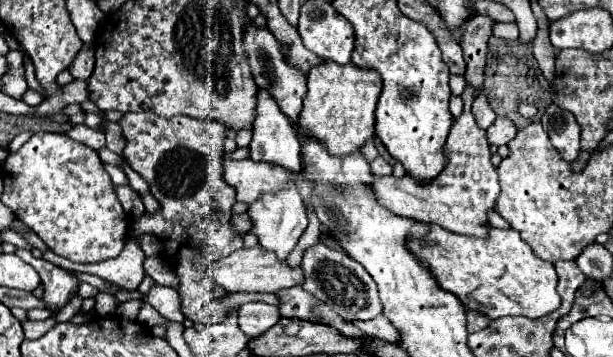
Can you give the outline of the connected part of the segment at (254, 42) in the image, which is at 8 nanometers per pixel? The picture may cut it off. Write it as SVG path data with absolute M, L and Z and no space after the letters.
M251 20L247 22L247 30L245 30L245 52L249 54L249 64L253 70L253 78L257 82L259 88L267 88L273 98L277 98L281 110L285 110L285 114L291 118L291 122L297 124L297 116L301 112L301 104L303 104L303 96L307 92L305 86L305 74L299 72L293 66L287 66L285 60L281 58L283 52L279 48L279 42L273 38L273 34L265 28L257 28Z

